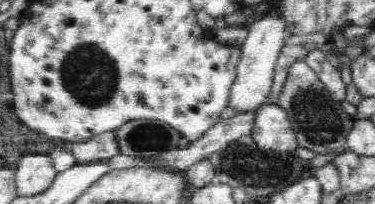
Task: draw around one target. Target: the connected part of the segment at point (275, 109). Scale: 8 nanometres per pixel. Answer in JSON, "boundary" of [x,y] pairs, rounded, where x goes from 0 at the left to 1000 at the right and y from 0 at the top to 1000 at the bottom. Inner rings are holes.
{"boundary":[[[717,495],[683,534],[683,618],[672,672],[701,735],[765,755],[800,721],[789,632],[771,583],[768,544],[741,505]]]}

